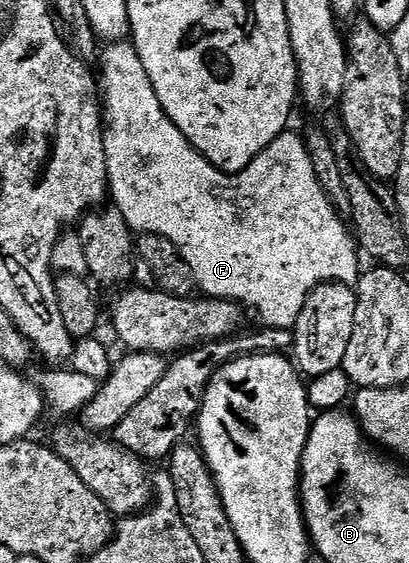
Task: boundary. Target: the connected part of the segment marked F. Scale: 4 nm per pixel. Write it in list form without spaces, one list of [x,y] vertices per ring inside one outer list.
[[[125,39],[115,40],[105,45],[107,48],[102,52],[102,72],[100,68],[100,92],[104,97],[104,135],[106,138],[106,179],[108,181],[108,196],[113,207],[124,214],[128,226],[138,234],[151,232],[160,234],[176,246],[176,250],[188,262],[192,270],[192,278],[199,293],[216,300],[229,300],[239,305],[247,304],[250,308],[258,311],[261,323],[268,328],[293,329],[294,323],[298,321],[300,310],[304,310],[304,302],[312,294],[314,288],[322,284],[349,284],[357,285],[360,275],[358,268],[359,249],[356,247],[355,237],[351,229],[340,215],[333,202],[324,194],[320,182],[316,178],[316,170],[312,170],[312,158],[306,149],[306,141],[300,135],[297,136],[293,130],[287,130],[278,136],[259,154],[249,166],[242,172],[222,172],[215,164],[210,164],[201,154],[191,146],[188,138],[180,134],[180,130],[168,118],[164,106],[160,104],[160,98],[156,96],[156,90],[152,86],[152,78],[148,78],[148,70],[144,68],[144,62],[140,60],[140,54],[135,50],[133,43]]]

